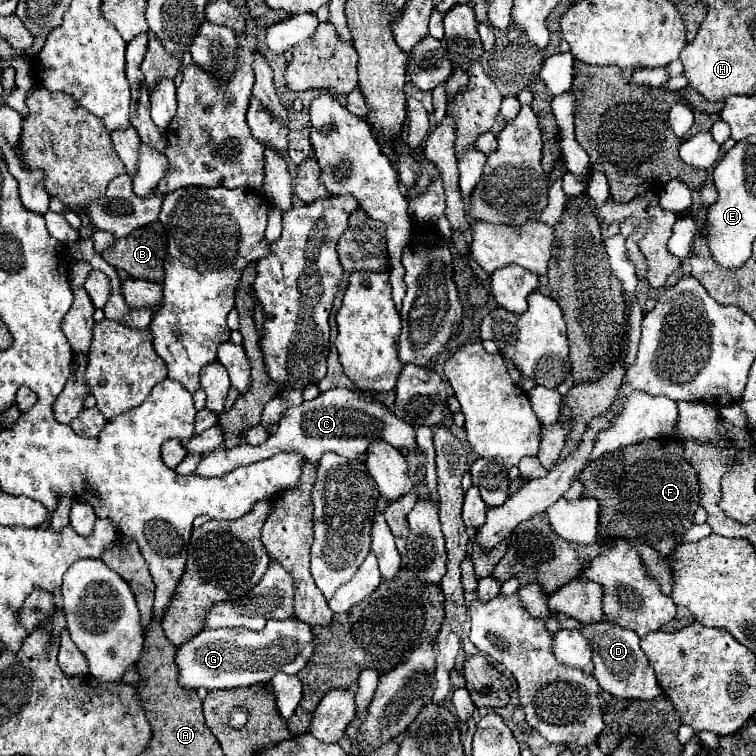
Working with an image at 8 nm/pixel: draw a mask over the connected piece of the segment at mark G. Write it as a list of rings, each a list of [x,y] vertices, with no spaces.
[[[270,619],[265,629],[259,633],[245,627],[205,629],[177,649],[175,659],[179,667],[179,683],[187,689],[205,687],[209,691],[215,691],[271,681],[271,677],[279,671],[295,675],[307,665],[313,647],[311,627],[307,623],[301,623],[299,619]]]

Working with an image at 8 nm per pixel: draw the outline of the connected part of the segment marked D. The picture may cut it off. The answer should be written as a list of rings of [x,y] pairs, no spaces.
[[[607,621],[583,625],[581,633],[591,641],[593,665],[595,665],[593,675],[597,677],[603,691],[607,691],[619,699],[643,699],[643,701],[649,701],[649,699],[663,695],[663,689],[659,687],[655,673],[649,667],[649,661],[639,647],[637,633],[623,629],[623,627],[617,627],[617,625],[611,625]]]

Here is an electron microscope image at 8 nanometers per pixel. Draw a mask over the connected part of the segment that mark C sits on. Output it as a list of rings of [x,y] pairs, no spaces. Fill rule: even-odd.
[[[329,389],[325,393],[319,393],[311,401],[303,401],[301,405],[289,409],[283,419],[279,421],[279,429],[263,443],[263,445],[237,445],[233,449],[215,449],[207,455],[203,455],[201,463],[195,469],[195,475],[199,477],[221,477],[235,467],[251,465],[261,459],[273,457],[281,451],[295,451],[301,453],[309,463],[317,463],[323,453],[333,451],[345,459],[359,459],[367,453],[369,443],[383,439],[385,443],[393,445],[399,451],[417,451],[417,439],[415,439],[415,427],[395,417],[383,403],[379,403],[373,397],[367,397],[361,391],[349,391],[349,389]]]

